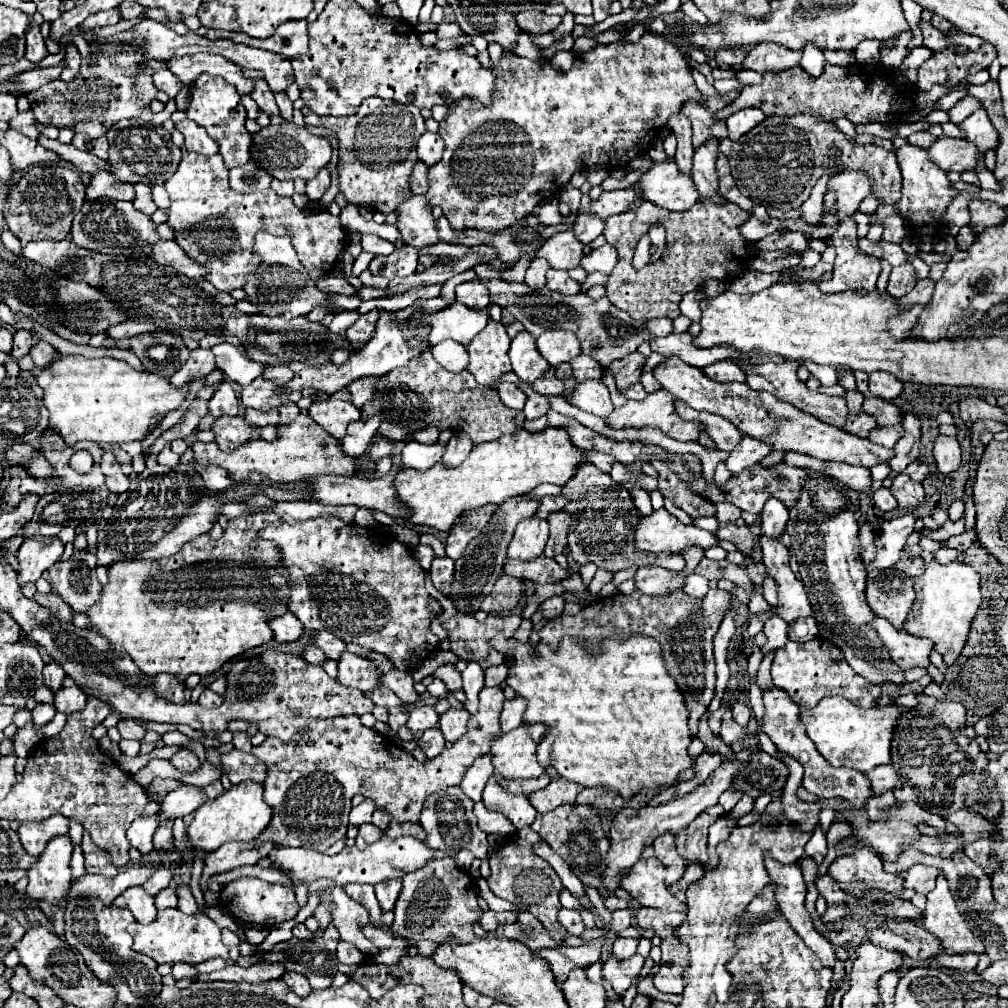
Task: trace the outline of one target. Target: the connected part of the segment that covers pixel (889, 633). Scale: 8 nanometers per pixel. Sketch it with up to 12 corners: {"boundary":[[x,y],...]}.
{"boundary":[[887,618],[867,626],[877,632],[901,668],[927,668],[931,640],[899,632]]}

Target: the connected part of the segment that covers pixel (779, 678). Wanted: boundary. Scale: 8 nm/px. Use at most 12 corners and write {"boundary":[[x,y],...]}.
{"boundary":[[823,638],[775,652],[773,684],[799,708],[847,696],[863,708],[921,694],[929,676],[871,684]]}

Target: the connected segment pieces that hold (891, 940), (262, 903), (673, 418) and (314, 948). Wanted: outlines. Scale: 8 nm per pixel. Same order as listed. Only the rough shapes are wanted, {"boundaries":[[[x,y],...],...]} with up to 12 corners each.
{"boundaries":[[[885,922],[867,930],[867,940],[931,960],[939,940],[913,922]],[[255,876],[221,890],[245,926],[275,926],[299,912],[293,888]],[[667,390],[629,400],[607,418],[613,430],[659,428],[697,440],[699,422],[681,420]],[[335,926],[315,940],[275,944],[255,964],[281,964],[309,978],[313,990],[337,974]]]}

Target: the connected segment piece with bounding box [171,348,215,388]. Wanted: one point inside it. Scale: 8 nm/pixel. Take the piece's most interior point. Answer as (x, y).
(201, 363)

